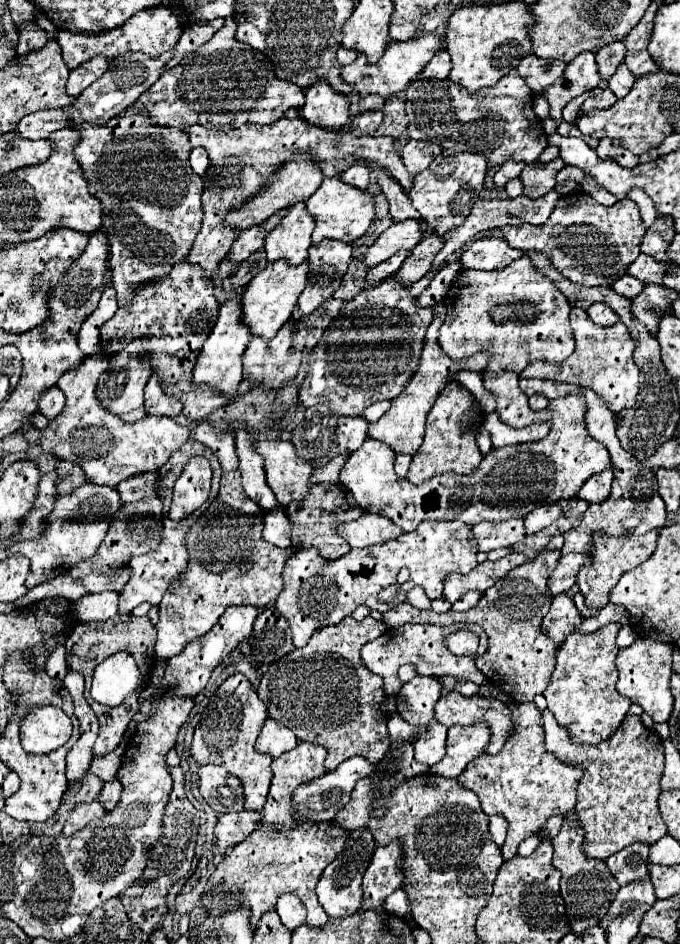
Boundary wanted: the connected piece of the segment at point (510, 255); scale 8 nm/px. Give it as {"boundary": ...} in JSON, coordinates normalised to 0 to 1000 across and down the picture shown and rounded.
{"boundary":[[[712,251],[694,257],[676,272],[682,285],[726,287],[737,286],[756,274],[768,272],[768,266],[744,260],[741,253]]]}

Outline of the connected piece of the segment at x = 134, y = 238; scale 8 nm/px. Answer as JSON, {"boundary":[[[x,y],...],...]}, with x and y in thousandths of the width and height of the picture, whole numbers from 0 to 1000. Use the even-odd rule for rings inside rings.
{"boundary":[[[188,115],[156,132],[118,132],[121,147],[109,162],[121,181],[126,183],[129,204],[150,215],[150,240],[162,257],[162,283],[165,302],[174,313],[174,323],[188,323],[197,315],[194,302],[212,300],[250,289],[253,281],[274,274],[276,266],[297,238],[297,215],[300,190],[285,185],[279,177],[279,149],[268,137],[221,132],[218,124]]]}

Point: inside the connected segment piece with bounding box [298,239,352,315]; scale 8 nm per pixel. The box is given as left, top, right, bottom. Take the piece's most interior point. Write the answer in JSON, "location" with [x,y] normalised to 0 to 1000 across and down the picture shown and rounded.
{"location":[481,279]}

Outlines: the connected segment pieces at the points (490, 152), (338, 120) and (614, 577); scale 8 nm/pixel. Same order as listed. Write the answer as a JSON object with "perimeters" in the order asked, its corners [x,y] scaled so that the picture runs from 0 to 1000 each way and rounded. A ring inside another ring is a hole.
{"perimeters":[[[[759,73],[741,79],[726,92],[706,94],[697,101],[659,84],[612,84],[597,94],[597,122],[603,147],[638,149],[650,158],[706,162],[718,171],[718,181],[732,181],[747,168],[779,175],[806,154],[797,128],[782,118],[782,96]]],[[[468,86],[450,94],[450,109],[441,120],[453,130],[465,135],[503,139],[515,130],[512,113],[512,103],[494,99],[479,86]]],[[[956,563],[950,567],[929,567],[929,569],[874,569],[874,577],[868,584],[871,596],[856,601],[850,607],[850,622],[853,628],[862,632],[862,641],[874,643],[874,645],[885,645],[894,639],[894,630],[903,624],[903,620],[909,618],[912,609],[938,601],[944,594],[950,594],[962,582],[965,582],[965,571],[968,571],[968,563]]]]}

